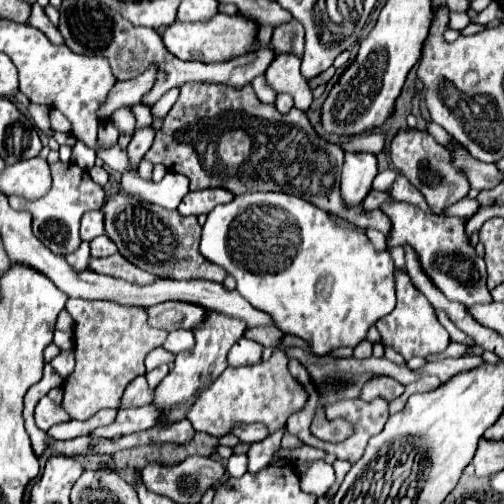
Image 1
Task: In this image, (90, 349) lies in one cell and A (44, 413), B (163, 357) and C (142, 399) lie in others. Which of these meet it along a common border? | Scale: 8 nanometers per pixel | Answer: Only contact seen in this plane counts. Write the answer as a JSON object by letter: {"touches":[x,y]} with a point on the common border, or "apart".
{"A":{"touches":[66,411]},"B":{"touches":[147,354]},"C":{"touches":[125,389]}}

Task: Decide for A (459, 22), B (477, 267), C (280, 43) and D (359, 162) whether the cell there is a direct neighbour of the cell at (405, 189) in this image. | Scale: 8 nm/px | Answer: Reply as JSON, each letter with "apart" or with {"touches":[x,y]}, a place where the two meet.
{"A":"apart","B":{"touches":[412,204]},"C":"apart","D":"apart"}

